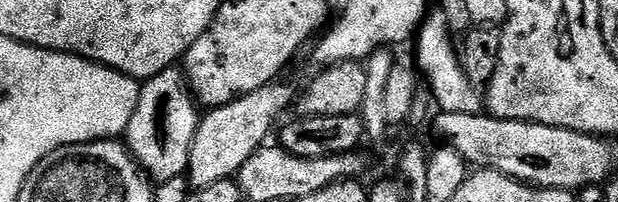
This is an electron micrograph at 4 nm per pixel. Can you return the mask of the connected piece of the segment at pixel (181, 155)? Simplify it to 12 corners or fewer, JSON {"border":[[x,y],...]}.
{"border":[[183,70],[143,80],[126,146],[156,183],[187,172],[202,118]]}

